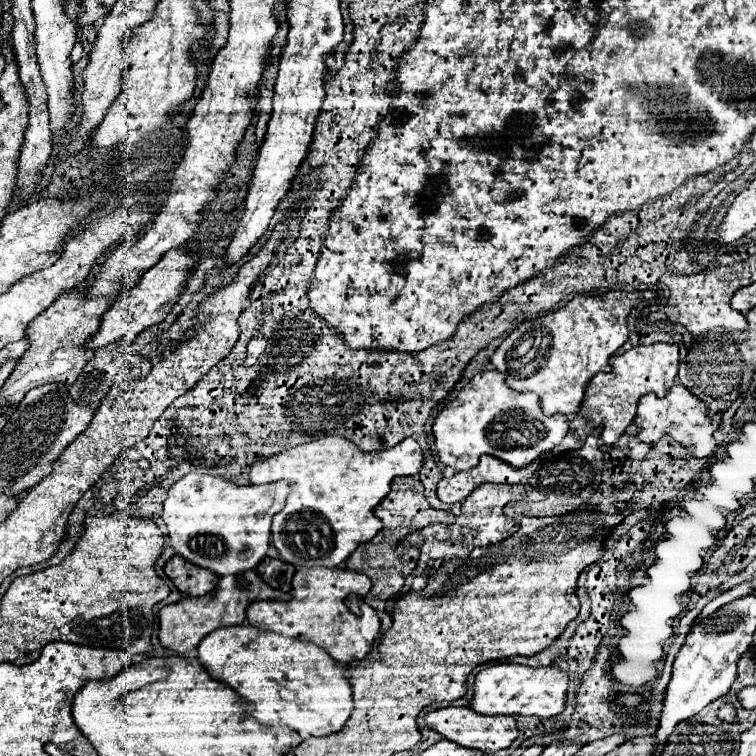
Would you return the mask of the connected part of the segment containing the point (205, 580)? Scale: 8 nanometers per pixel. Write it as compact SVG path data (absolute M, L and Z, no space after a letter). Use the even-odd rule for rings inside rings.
M179 555L171 557L165 563L165 575L175 583L175 587L183 595L191 595L191 597L213 591L217 585L217 579L219 579L215 573L211 573L203 567L197 567Z

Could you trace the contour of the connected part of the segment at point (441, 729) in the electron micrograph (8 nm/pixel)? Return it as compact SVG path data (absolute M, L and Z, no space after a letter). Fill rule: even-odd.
M443 707L443 709L435 709L429 711L425 717L425 723L439 733L441 737L469 747L469 749L479 749L479 751L499 751L509 747L515 739L517 739L517 725L515 725L515 717L511 715L479 715L475 711L471 711L471 707Z

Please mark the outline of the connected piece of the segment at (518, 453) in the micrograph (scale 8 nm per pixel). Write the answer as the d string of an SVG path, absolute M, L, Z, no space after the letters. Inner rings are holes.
M495 369L477 373L433 421L437 457L443 465L453 467L455 471L475 467L481 455L493 455L513 467L523 467L537 459L543 451L559 445L567 429L567 415L543 415L537 395L509 389L503 373Z

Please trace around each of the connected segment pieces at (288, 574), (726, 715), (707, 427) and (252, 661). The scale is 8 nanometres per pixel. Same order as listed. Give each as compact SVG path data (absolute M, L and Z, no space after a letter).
M265 557L263 563L259 563L257 573L261 575L261 579L269 587L275 587L279 591L291 591L291 579L293 579L293 573L295 573L293 565L281 561L281 559Z
M725 703L725 705L721 705L721 707L719 707L719 711L717 711L717 717L719 717L721 721L737 723L737 711L735 711L733 703Z
M681 383L673 385L665 397L655 397L653 393L643 395L639 401L637 419L639 419L639 439L643 443L657 443L663 435L671 435L677 443L687 443L695 437L711 435L721 425L721 413L709 415L707 405L697 395L691 395L691 391Z
M251 625L221 627L197 647L197 659L213 679L225 681L251 703L249 713L263 725L289 727L301 737L339 731L353 711L347 669L317 645L267 633Z

